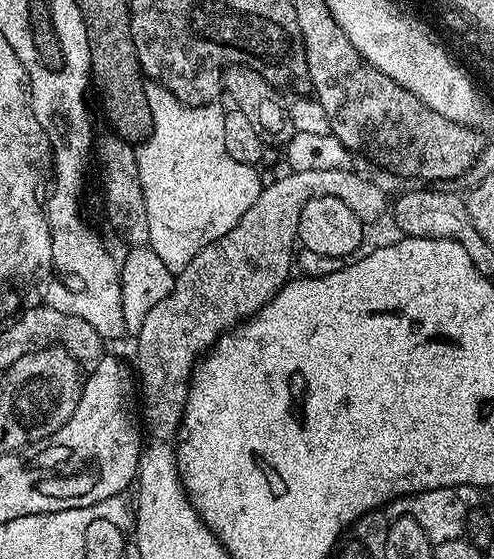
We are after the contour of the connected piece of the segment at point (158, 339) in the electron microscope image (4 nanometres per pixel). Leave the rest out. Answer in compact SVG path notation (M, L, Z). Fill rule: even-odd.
M336 169L335 171L293 171L287 179L279 179L278 181L270 180L268 184L262 188L259 199L255 199L255 203L251 203L251 207L247 207L247 215L243 215L243 219L239 219L239 223L235 223L235 227L231 227L231 231L227 231L227 235L223 235L219 240L212 241L207 247L203 247L203 251L199 251L199 255L195 255L195 259L191 259L191 263L187 263L187 267L183 267L180 273L176 274L173 289L167 295L167 299L159 299L159 303L155 303L155 307L151 307L151 311L147 311L147 315L143 319L143 323L136 330L137 333L137 365L135 364L135 377L139 382L139 413L142 422L145 423L148 429L157 437L158 440L168 440L169 436L173 436L178 432L181 424L181 417L185 409L185 396L189 394L189 382L193 376L194 368L198 361L201 360L203 354L212 346L213 342L226 332L230 327L244 322L246 319L253 316L266 301L277 293L278 289L290 280L291 272L295 265L294 250L289 250L297 241L297 228L299 227L299 215L303 211L303 207L311 199L316 197L334 197L341 199L343 203L347 203L347 207L351 207L351 211L355 211L355 215L363 223L369 221L377 221L381 216L386 216L387 201L385 205L385 197L381 194L381 189L373 181L368 181L365 177L360 177L359 174L353 173L349 169Z

